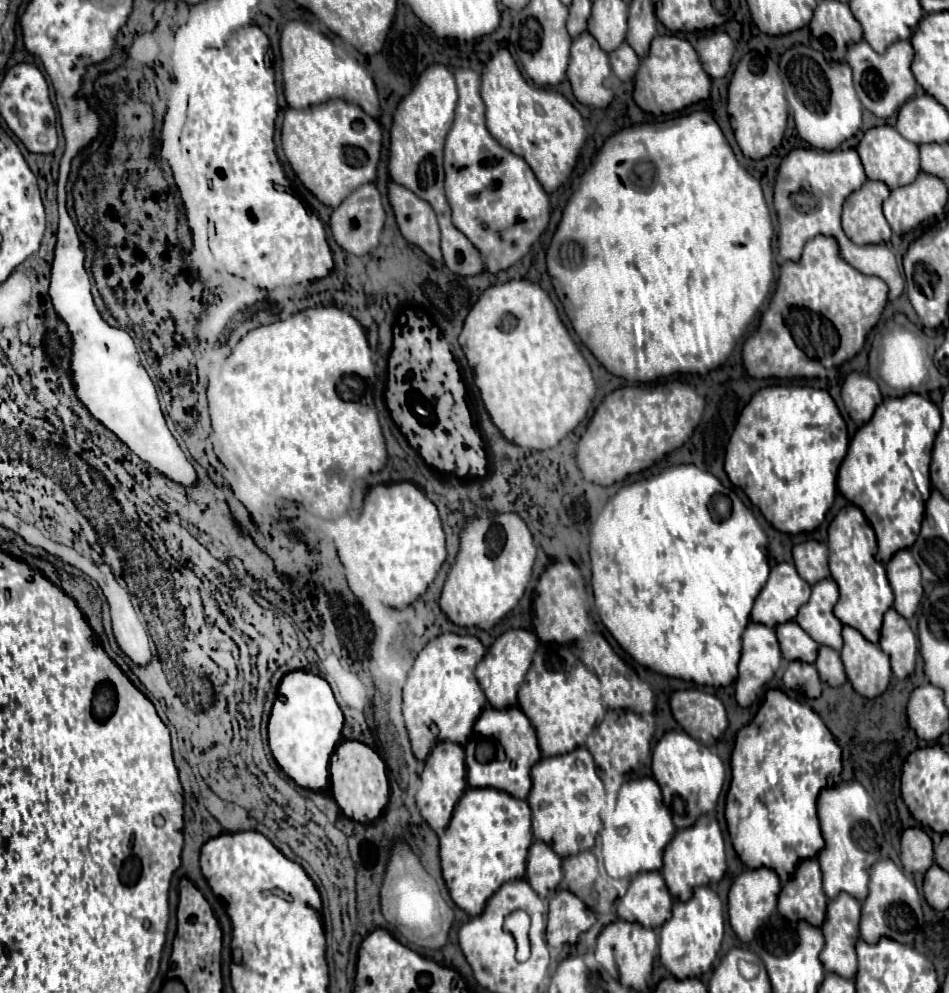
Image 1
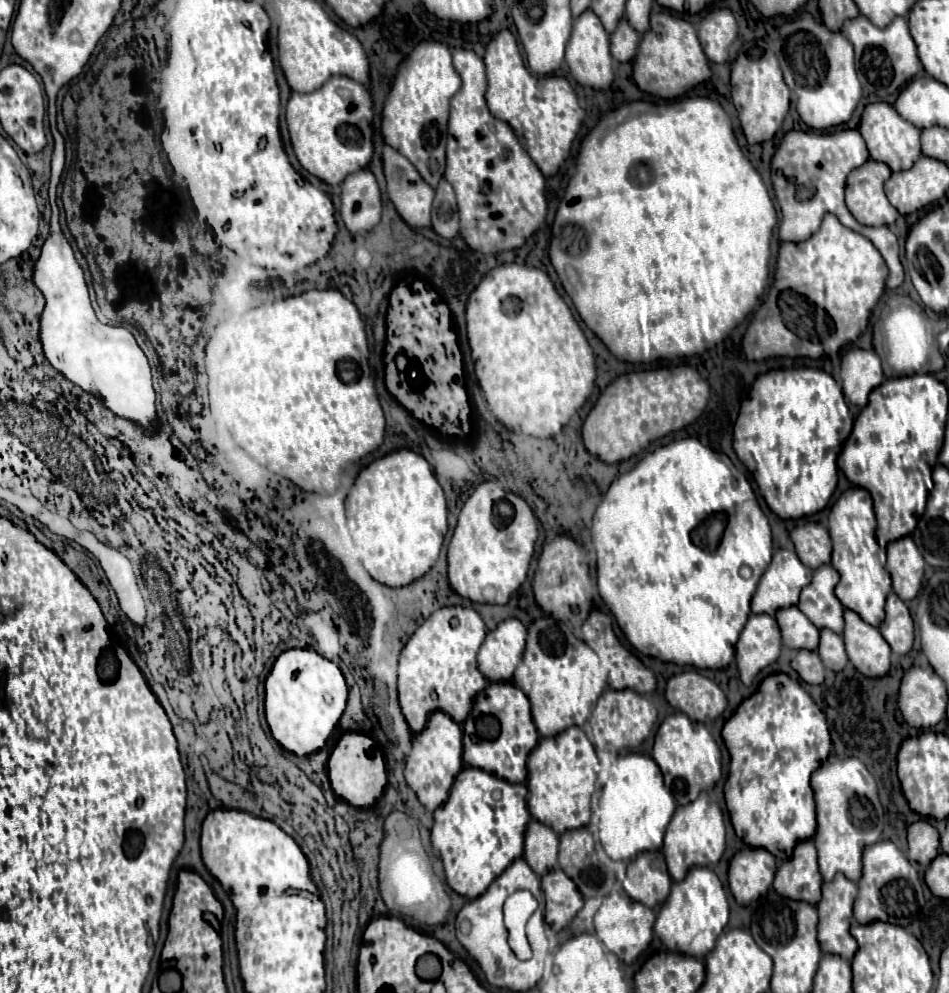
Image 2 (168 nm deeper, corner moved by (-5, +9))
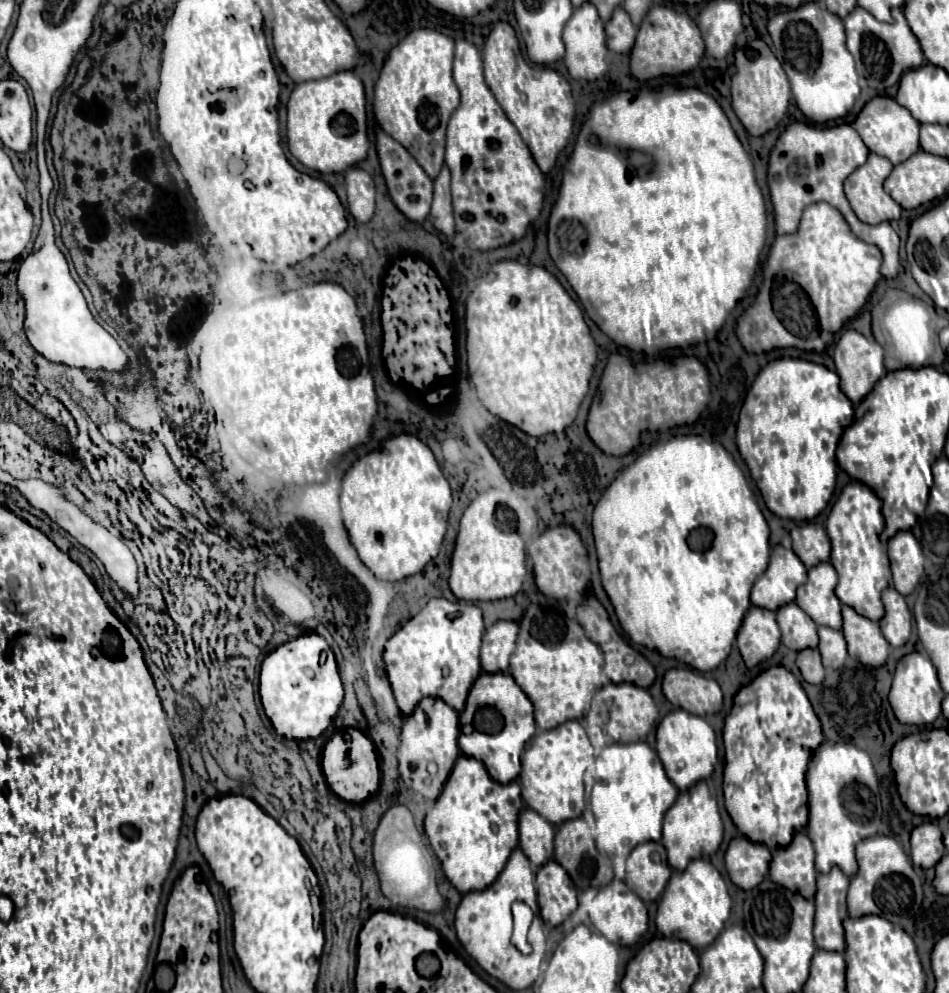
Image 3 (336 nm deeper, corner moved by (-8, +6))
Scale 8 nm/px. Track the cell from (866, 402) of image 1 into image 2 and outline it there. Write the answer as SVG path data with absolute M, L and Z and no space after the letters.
M849 349L841 359L841 387L845 397L857 405L865 407L869 393L885 381L881 359L875 351Z

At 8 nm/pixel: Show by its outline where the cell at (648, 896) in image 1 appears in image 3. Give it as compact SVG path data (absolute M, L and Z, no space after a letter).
M644 842L626 860L626 886L644 902L656 902L672 876L660 842Z

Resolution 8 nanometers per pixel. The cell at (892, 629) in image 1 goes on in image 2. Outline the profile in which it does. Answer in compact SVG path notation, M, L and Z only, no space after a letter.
M887 595L887 605L885 605L887 617L879 625L879 631L883 639L889 643L891 651L897 655L905 655L911 645L913 645L913 619L907 609L907 605L895 595Z

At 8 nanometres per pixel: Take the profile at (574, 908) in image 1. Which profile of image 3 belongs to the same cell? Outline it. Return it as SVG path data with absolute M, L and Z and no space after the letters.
M554 860L538 870L536 892L542 920L548 926L560 926L578 908L576 886L572 886L568 872Z

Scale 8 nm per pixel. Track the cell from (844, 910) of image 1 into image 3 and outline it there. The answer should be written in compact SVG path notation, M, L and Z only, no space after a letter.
M836 866L828 874L818 874L816 882L816 922L814 922L814 940L822 950L844 952L844 926L842 922L848 918L846 894L850 886L850 878L836 870Z

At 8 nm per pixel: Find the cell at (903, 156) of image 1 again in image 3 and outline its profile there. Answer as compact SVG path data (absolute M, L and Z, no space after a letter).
M888 96L872 98L862 108L862 112L858 114L854 128L860 134L860 138L864 140L864 144L868 146L870 152L888 158L894 166L900 164L900 162L906 162L912 154L916 154L920 150L920 142L918 142L920 122L914 120L912 114L906 108L902 108L896 100L892 100Z

